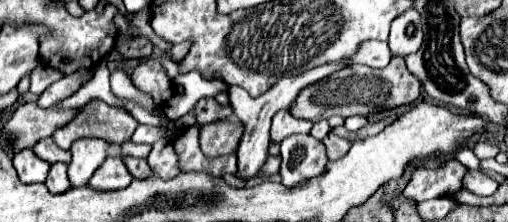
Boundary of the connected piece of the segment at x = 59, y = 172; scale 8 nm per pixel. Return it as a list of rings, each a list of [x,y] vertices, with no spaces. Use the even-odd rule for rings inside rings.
[[[63,162],[53,164],[51,170],[49,170],[49,176],[47,176],[45,184],[47,184],[47,188],[49,188],[51,194],[63,194],[63,192],[67,192],[71,188],[69,178],[67,178],[67,164],[63,164]]]

